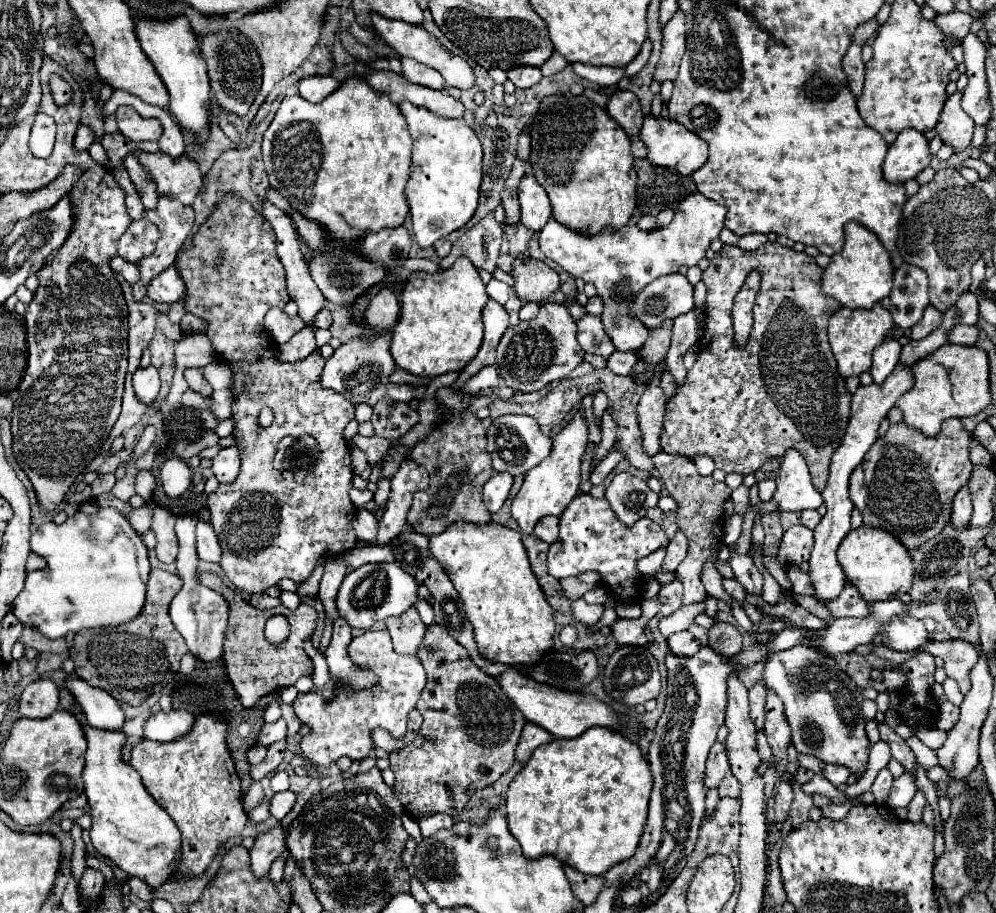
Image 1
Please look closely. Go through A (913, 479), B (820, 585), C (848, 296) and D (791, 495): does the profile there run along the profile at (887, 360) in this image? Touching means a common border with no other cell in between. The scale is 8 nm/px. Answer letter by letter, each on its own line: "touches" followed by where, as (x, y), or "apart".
A: apart
B: touches (887, 375)
C: apart
D: apart

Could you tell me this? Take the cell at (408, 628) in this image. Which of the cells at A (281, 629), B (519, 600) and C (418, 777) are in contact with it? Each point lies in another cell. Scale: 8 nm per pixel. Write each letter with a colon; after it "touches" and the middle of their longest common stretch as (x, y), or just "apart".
A: apart
B: apart
C: touches (422, 641)

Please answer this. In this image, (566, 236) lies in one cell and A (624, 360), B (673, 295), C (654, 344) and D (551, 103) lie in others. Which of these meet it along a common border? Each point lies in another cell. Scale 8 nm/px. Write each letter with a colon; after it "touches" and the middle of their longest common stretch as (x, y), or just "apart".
A: touches (624, 351)
B: touches (637, 295)
C: touches (645, 340)
D: touches (591, 235)

